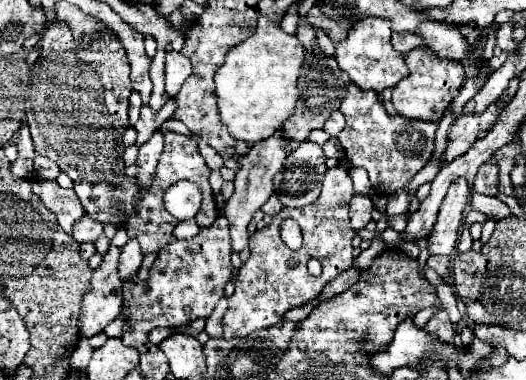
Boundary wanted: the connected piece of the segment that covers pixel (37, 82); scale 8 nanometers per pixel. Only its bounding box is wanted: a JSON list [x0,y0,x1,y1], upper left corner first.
[24,21,218,255]

